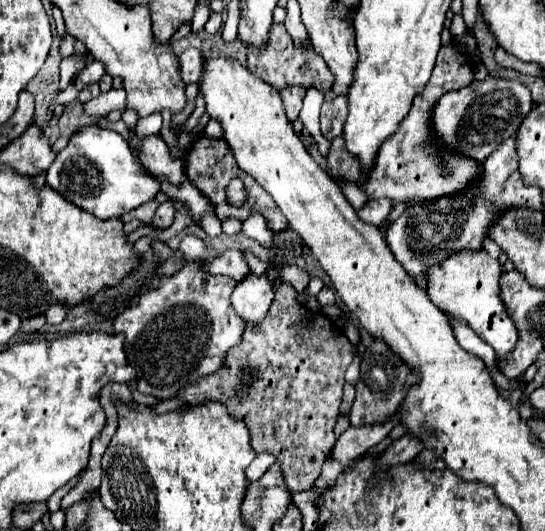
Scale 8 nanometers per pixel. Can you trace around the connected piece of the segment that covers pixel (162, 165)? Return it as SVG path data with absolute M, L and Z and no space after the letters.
M129 130L129 132L131 132L131 148L135 148L139 152L141 164L147 166L153 176L157 176L157 178L163 176L175 186L187 178L183 172L183 162L169 160L169 148L161 140L161 136L147 136L147 138L139 140L135 130Z

